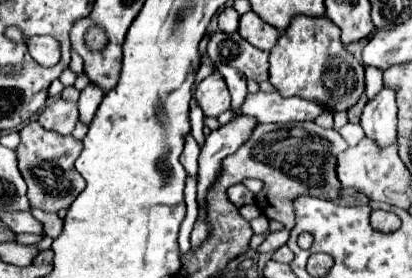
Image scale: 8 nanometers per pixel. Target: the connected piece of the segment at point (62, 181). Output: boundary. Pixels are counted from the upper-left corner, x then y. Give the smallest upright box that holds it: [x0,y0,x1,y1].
[17,121,85,211]

